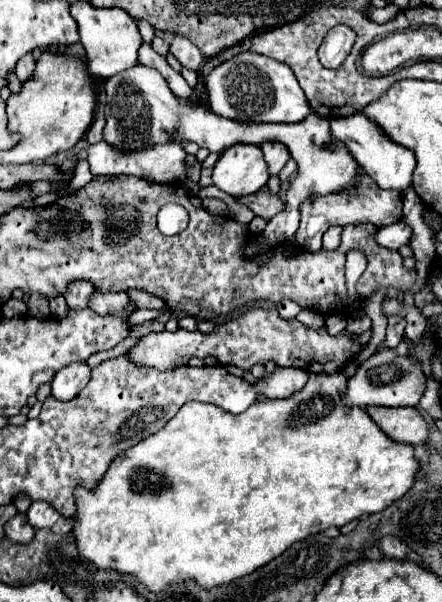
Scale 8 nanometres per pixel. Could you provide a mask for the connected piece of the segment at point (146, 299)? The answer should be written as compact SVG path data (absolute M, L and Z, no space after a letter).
M128 290L128 296L132 302L136 302L138 308L146 308L146 310L158 310L160 314L168 314L168 316L174 316L172 312L166 312L164 308L164 302L152 294L146 294L142 290Z

